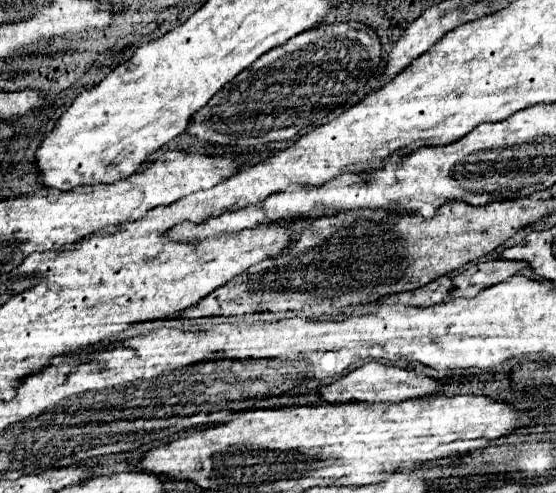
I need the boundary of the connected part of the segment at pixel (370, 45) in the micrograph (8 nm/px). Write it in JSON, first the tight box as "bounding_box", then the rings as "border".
{"bounding_box":[188,22,380,148],"border":[[[348,22],[316,26],[308,32],[290,38],[284,46],[266,52],[250,68],[242,70],[234,80],[226,84],[230,88],[222,88],[218,94],[210,98],[208,106],[194,114],[194,120],[188,122],[188,132],[196,140],[238,148],[262,148],[270,142],[294,140],[296,136],[316,128],[318,120],[326,120],[334,110],[344,108],[344,104],[350,104],[352,96],[378,72],[380,54],[380,36],[370,26],[354,28]]]}

